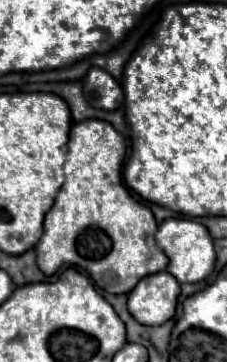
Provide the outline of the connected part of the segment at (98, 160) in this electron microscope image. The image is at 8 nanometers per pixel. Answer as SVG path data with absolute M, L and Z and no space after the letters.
M72 121L68 144L62 152L50 156L54 180L58 180L60 188L54 206L46 212L44 234L36 244L38 268L46 276L62 266L74 266L86 270L98 288L128 294L142 276L166 270L166 254L154 240L158 230L154 214L124 186L124 154L124 138L110 122Z

